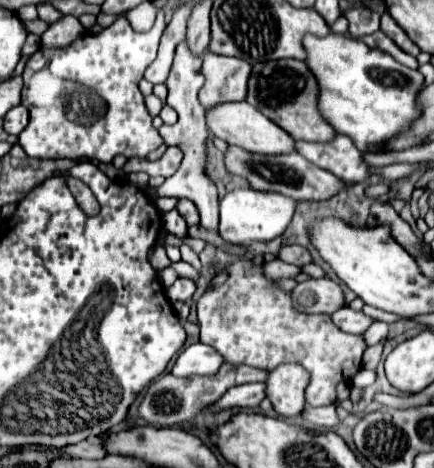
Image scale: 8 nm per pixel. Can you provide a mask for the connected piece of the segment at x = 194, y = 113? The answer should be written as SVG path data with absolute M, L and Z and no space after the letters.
M180 43L176 49L172 71L170 71L168 81L166 81L166 87L168 87L166 103L178 113L178 123L176 125L162 125L158 131L160 131L166 145L174 145L184 153L184 159L176 171L176 175L168 177L164 181L164 185L154 191L154 197L156 199L160 199L160 197L186 197L186 199L194 201L194 205L198 207L200 217L202 217L202 227L216 229L218 227L218 189L216 189L214 181L206 175L206 171L202 171L202 167L206 167L208 131L206 131L206 123L204 123L204 109L198 101L198 91L204 85L204 75L200 69L202 69L202 61L188 51L186 43Z

